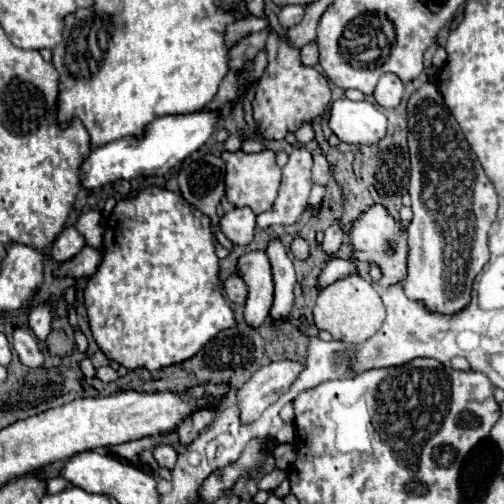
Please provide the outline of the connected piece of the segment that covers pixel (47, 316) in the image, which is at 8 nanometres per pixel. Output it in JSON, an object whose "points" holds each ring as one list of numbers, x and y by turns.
{"points":[[40,303,30,311,30,329,40,341,44,341,46,335,52,331,52,319,54,319,54,313,48,303]]}

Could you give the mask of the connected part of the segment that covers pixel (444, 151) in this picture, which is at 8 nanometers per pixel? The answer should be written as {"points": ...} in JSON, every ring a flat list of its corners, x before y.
{"points":[[426,83,408,99,408,145,410,145,410,185,414,217,408,227,408,277,402,283,408,299,424,305,432,313,454,315,470,305,472,283,488,263,488,229,498,213,498,195,492,181,486,177,476,153,464,139,458,121,448,111,436,85]]}

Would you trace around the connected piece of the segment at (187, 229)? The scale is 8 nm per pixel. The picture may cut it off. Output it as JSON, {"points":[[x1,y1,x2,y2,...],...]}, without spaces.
{"points":[[150,185,150,187,142,189,136,197,118,201,116,207,114,207,114,211,112,211,112,215,108,217,106,233,104,233,104,245,102,245,102,263,100,263,98,271,90,277,88,287,84,291,84,305,86,305,86,311,88,311,88,321,90,321,90,329,92,329,94,341,98,343,100,351,108,359,124,365,126,369,146,367,148,371,156,371,156,369,162,369,162,367,168,367,168,365,182,363,182,361,194,357,220,331,236,327,234,311,226,303,224,293,218,287,218,283,220,283,220,259,218,259,216,247,214,247,214,235,212,235,212,229,210,229,210,217,202,215,199,210,188,204,188,201,185,201,182,195,178,195,174,191,168,191,164,187]]}

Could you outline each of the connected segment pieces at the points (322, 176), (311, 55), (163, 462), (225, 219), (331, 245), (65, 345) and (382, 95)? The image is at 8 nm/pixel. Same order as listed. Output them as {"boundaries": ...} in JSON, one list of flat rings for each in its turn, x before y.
{"boundaries":[[[314,155,314,165,312,165,312,181,318,185,326,185,330,177,330,165,324,155]],[[314,41,300,49,300,59,304,65,316,65,318,63,318,47]],[[158,445,158,447,154,449,154,459,156,459,156,463,158,463,160,467,174,469,176,457,178,457,178,453,176,453,170,445]],[[240,207,232,209,220,219,220,227,224,235,234,243,234,245,248,245,254,241,256,233,256,215,250,207]],[[332,223,330,229,324,233,324,247,322,247,324,253,326,255,334,255,340,249,342,239,344,239,344,231,340,229,338,223]],[[52,331,46,339,46,345,48,345,50,355,56,355,56,357,66,357,74,349,74,343,66,337,64,331]],[[386,73,384,77,380,77,378,85,376,85,376,91,374,91,374,99,380,107,384,109,392,109,400,103,402,99,402,93,404,93,404,85,402,81,392,75,392,73]]]}

